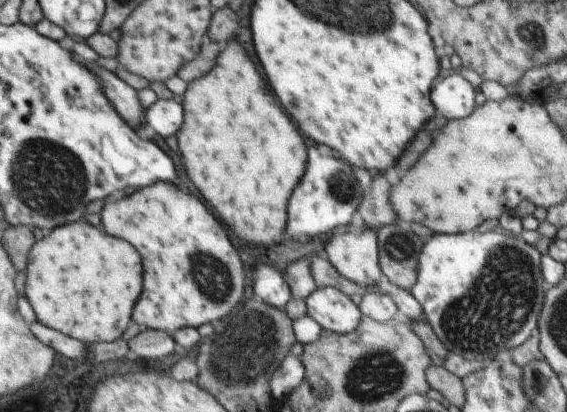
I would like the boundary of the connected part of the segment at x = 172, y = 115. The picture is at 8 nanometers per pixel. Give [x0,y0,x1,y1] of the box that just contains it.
[146,99,183,139]

